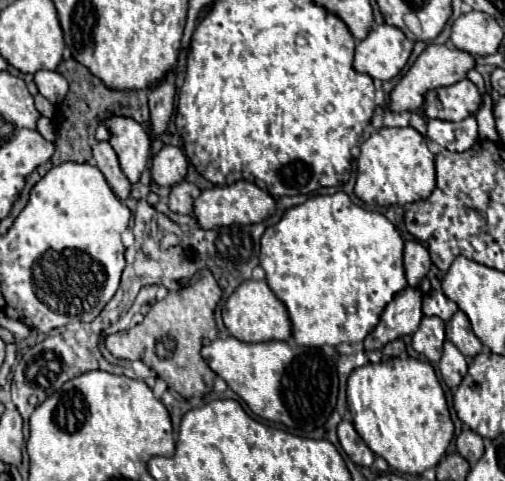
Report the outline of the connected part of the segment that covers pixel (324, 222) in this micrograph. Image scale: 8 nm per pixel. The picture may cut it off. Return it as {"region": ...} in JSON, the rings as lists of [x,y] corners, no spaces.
{"region":[[[344,191],[316,195],[304,205],[288,209],[280,223],[264,231],[260,245],[260,265],[266,271],[266,281],[284,303],[292,323],[290,339],[304,347],[360,343],[380,321],[382,309],[408,285],[402,265],[404,241],[396,227],[386,215],[354,205]]]}

